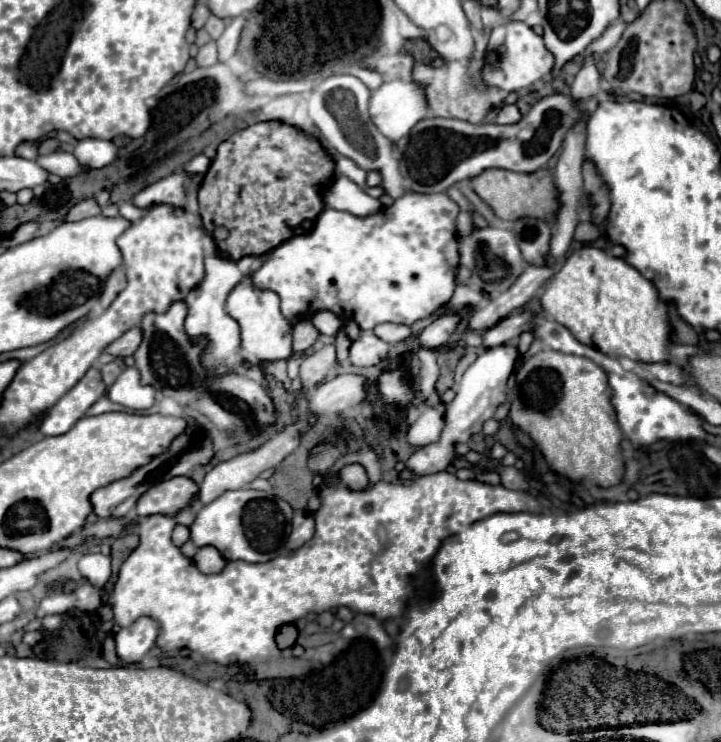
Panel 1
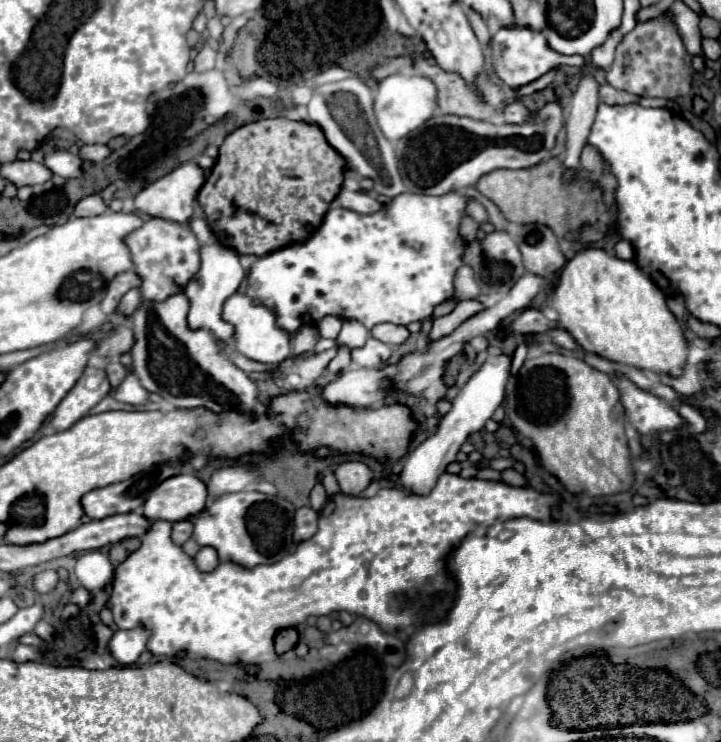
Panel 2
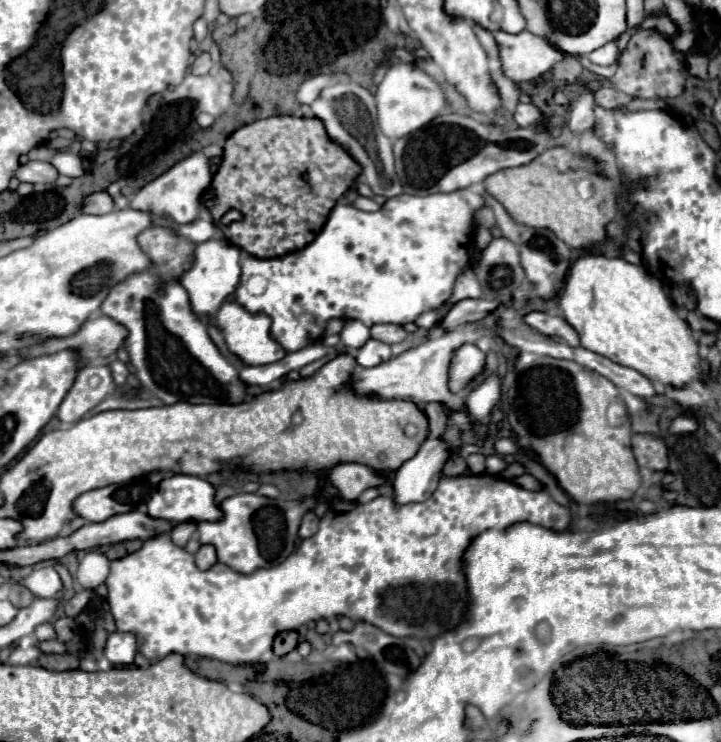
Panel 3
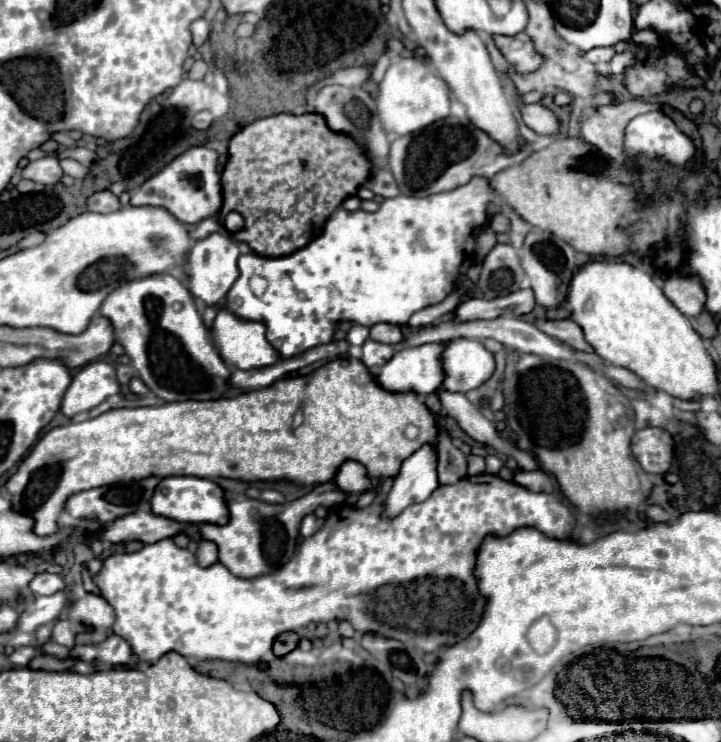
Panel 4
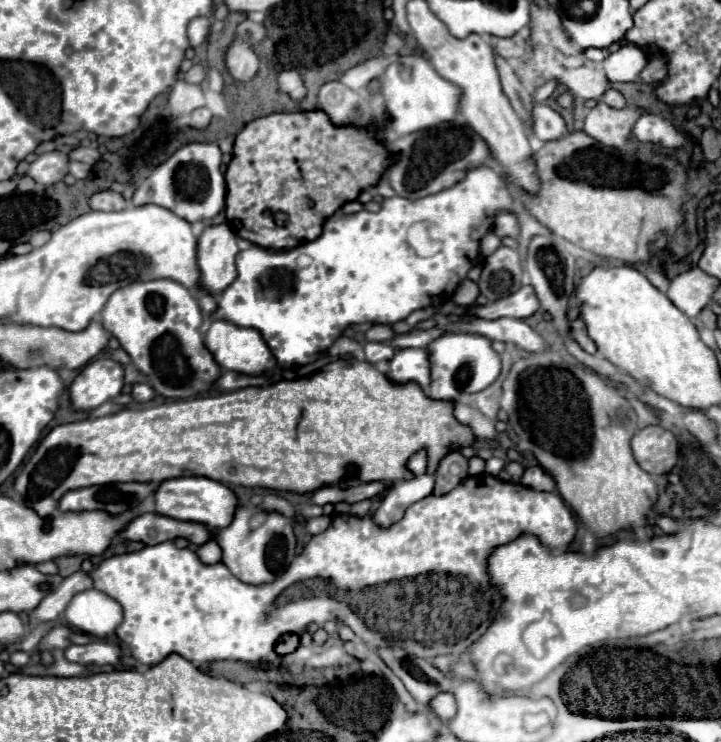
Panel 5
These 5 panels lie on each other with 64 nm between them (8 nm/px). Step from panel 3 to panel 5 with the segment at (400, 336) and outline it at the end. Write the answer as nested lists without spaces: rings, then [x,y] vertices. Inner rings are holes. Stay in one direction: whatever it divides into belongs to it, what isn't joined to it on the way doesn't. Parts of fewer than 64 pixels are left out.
[[[374,324],[370,330],[366,330],[364,334],[364,340],[366,342],[388,342],[394,338],[394,332],[390,326],[384,326],[384,324]]]

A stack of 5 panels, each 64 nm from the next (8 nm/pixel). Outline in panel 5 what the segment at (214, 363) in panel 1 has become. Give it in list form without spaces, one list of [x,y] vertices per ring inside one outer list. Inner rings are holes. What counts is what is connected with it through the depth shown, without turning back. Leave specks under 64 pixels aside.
[[[220,222],[220,224],[208,224],[200,236],[198,242],[198,266],[202,270],[202,286],[204,290],[208,290],[210,294],[220,294],[222,290],[226,290],[226,286],[230,286],[236,278],[236,254],[238,254],[238,234],[234,232],[234,228],[228,222]]]

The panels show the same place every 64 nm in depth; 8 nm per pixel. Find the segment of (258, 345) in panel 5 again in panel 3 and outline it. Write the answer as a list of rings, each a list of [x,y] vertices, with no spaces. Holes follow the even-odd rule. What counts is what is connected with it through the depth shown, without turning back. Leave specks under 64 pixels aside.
[[[228,300],[222,304],[222,308],[216,312],[216,326],[224,334],[224,342],[228,350],[240,358],[244,366],[262,366],[278,362],[286,356],[282,346],[270,338],[270,318],[266,314],[250,314],[238,302]]]

